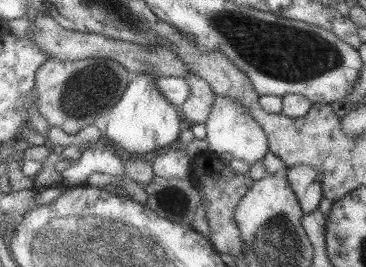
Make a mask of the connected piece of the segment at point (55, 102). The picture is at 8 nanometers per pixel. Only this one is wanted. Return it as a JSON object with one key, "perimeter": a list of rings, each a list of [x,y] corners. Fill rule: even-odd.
{"perimeter":[[[48,58],[40,64],[34,75],[37,96],[35,106],[48,126],[56,127],[68,135],[76,134],[110,112],[124,94],[131,76],[122,65],[108,59],[60,61]]]}

